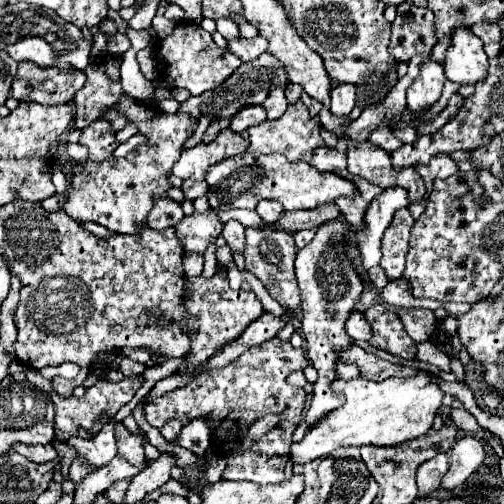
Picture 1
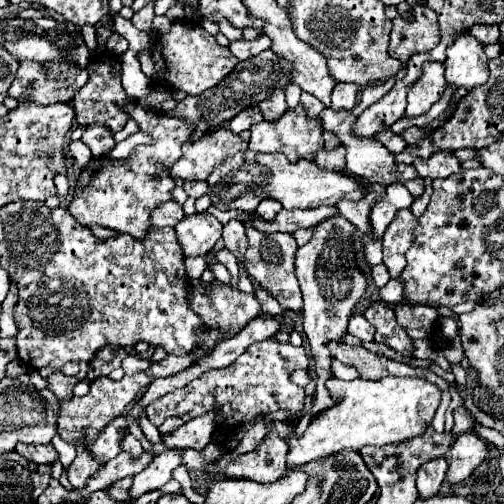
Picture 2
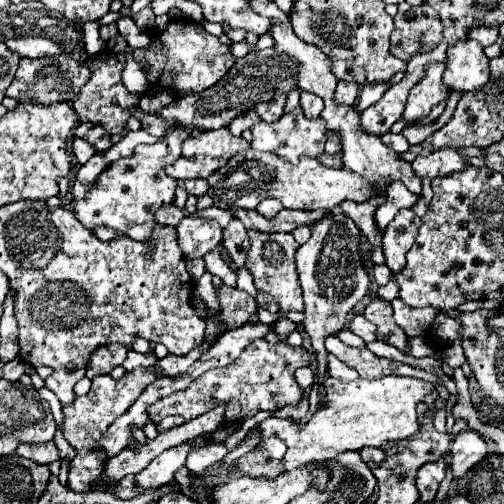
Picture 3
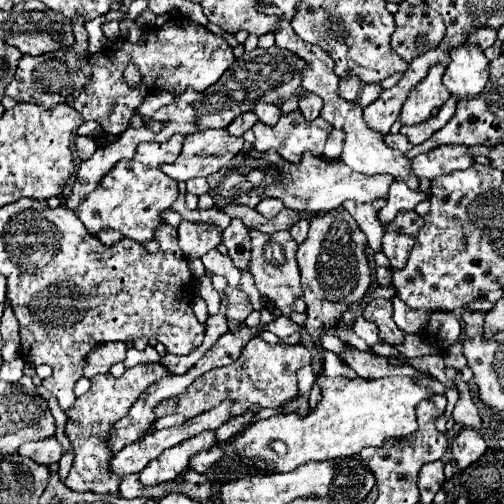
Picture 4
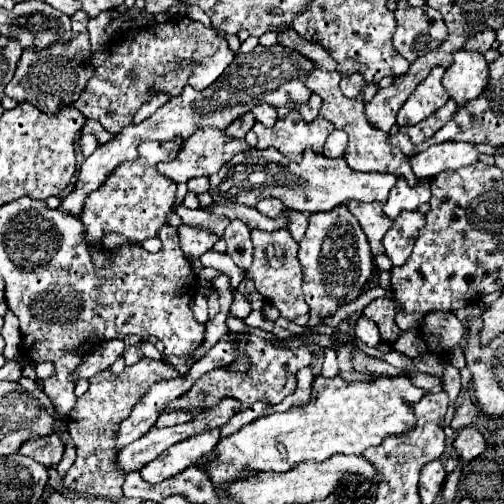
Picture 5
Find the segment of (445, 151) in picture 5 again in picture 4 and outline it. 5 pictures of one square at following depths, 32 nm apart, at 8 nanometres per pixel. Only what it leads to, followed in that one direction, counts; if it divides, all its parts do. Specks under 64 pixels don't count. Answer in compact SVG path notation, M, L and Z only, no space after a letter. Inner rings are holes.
M456 146L456 148L434 148L432 152L420 154L412 160L414 174L424 180L432 180L440 174L450 174L454 170L468 168L472 164L472 156L468 154L468 148Z

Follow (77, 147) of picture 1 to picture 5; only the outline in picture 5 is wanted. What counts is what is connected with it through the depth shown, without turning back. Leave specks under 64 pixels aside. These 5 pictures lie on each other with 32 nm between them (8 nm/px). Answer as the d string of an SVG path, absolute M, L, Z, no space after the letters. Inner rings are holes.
M83 134L78 141L78 145L84 157L87 158L96 150L99 143L93 134Z

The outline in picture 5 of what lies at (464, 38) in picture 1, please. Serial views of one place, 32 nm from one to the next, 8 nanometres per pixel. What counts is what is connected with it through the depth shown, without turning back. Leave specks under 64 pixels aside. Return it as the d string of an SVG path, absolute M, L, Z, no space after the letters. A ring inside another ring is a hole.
M464 48L454 50L452 58L454 60L446 70L442 84L456 104L466 104L468 100L480 96L480 92L486 88L488 62L480 52L470 52Z

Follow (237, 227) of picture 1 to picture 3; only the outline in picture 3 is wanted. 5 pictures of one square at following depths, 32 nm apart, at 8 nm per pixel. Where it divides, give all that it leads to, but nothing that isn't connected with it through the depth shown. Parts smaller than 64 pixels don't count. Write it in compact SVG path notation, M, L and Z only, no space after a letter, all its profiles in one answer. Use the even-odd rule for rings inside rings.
M238 218L230 220L230 224L224 228L222 244L228 250L228 254L234 258L236 266L242 268L246 254L248 254L248 234L246 234L244 224Z

